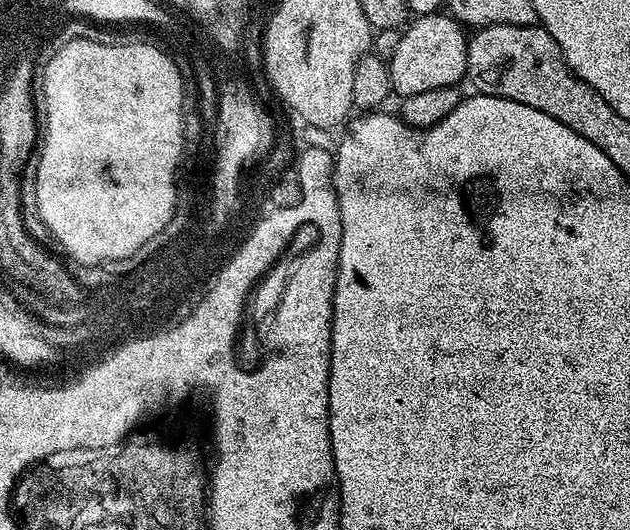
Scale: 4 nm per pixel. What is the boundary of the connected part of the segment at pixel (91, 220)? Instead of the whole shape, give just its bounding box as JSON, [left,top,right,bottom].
[36,38,180,268]

